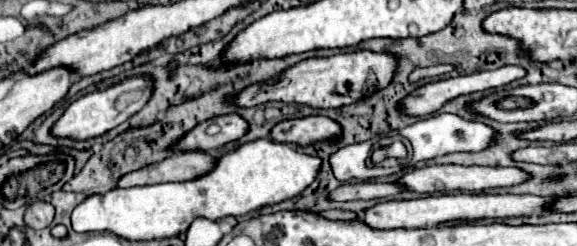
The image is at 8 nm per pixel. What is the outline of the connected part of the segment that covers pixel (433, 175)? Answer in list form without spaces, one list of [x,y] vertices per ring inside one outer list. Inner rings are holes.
[[[424,166],[424,168],[414,168],[412,172],[402,174],[396,182],[402,184],[410,192],[418,194],[436,194],[436,192],[484,192],[490,188],[498,186],[514,186],[524,182],[528,176],[520,168],[490,168],[490,166]]]

